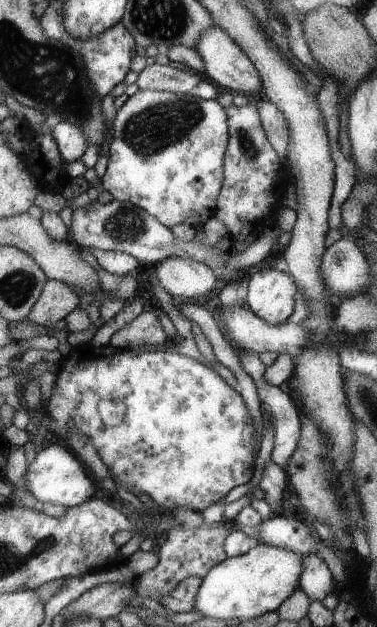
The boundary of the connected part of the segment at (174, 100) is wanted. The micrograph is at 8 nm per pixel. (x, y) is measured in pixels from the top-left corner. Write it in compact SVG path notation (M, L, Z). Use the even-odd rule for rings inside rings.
M139 90L127 99L120 109L117 109L117 115L112 123L113 142L109 145L109 165L102 178L101 190L108 191L120 203L129 203L134 207L139 207L142 211L147 211L151 217L157 219L158 223L163 223L166 227L171 228L173 225L185 223L197 231L199 227L204 226L205 221L214 216L217 197L224 181L225 153L229 147L229 119L227 119L225 109L219 105L216 99L207 101L192 94L175 94L163 90Z

